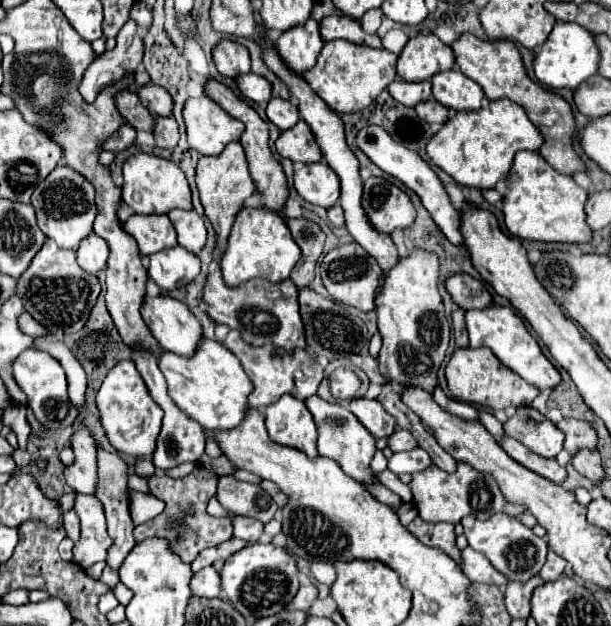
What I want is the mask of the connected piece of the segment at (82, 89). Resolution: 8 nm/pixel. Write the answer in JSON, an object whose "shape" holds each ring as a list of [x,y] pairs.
{"shape":[[[129,20],[121,28],[121,34],[117,34],[117,46],[89,64],[79,84],[79,94],[85,102],[93,102],[103,88],[117,84],[123,74],[135,72],[143,58],[143,40],[135,36],[135,30],[137,24]]]}

